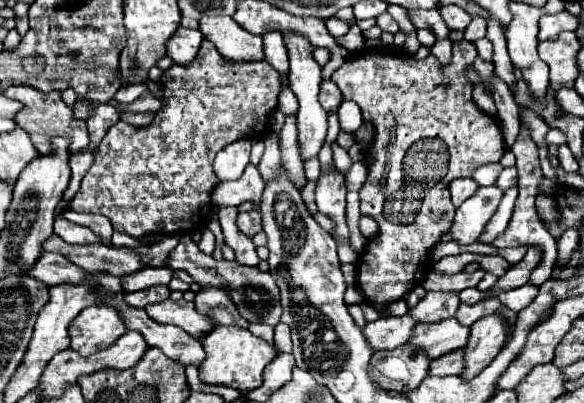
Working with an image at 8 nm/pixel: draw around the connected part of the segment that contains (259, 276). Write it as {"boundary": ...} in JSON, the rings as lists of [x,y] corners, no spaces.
{"boundary":[[[181,237],[177,247],[169,253],[169,261],[167,261],[169,269],[183,269],[187,271],[193,281],[197,281],[199,285],[217,285],[217,287],[225,287],[231,295],[231,299],[235,301],[239,313],[251,323],[251,321],[261,321],[267,325],[277,325],[279,317],[281,317],[281,301],[279,301],[279,287],[275,285],[271,273],[263,273],[257,267],[247,267],[247,265],[239,265],[237,261],[217,261],[211,255],[205,255],[193,241],[191,237]]]}

